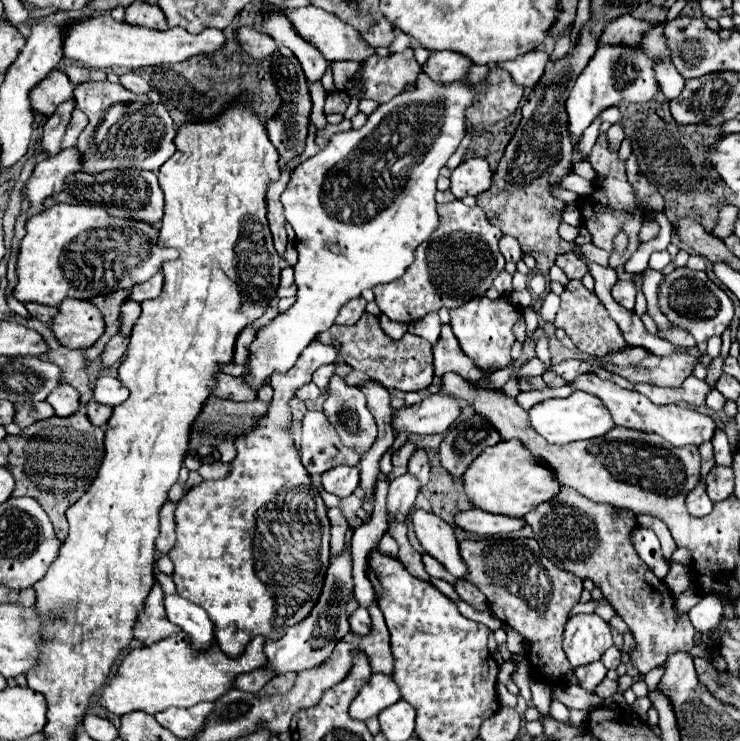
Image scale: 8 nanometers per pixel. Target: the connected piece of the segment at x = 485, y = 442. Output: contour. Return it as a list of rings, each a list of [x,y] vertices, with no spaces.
[[[480,416],[462,422],[458,430],[454,426],[440,444],[440,464],[452,478],[460,478],[466,472],[468,464],[486,446],[494,446],[502,440],[500,434]]]

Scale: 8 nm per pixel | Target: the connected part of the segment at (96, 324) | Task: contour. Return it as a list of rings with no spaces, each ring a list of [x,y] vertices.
[[[66,298],[58,308],[52,332],[62,346],[70,350],[86,350],[104,332],[102,312],[98,312],[90,300]]]

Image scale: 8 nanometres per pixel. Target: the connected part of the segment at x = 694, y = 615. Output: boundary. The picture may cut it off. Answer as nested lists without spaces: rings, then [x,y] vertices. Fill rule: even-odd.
[[[704,596],[690,612],[688,618],[698,632],[710,632],[722,618],[722,602],[718,596]]]

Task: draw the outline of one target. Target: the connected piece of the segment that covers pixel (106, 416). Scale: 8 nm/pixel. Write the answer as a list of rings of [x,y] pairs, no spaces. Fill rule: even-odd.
[[[88,402],[86,404],[86,408],[88,408],[88,418],[90,418],[90,422],[92,424],[96,424],[96,426],[104,426],[108,420],[110,420],[110,416],[112,416],[112,408],[110,406],[104,406],[104,404],[98,404],[98,402]]]

